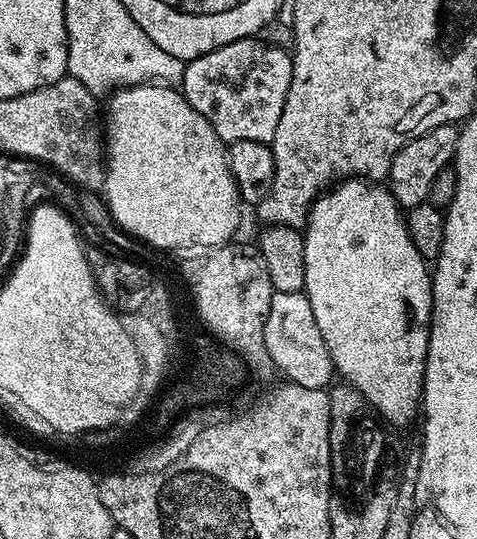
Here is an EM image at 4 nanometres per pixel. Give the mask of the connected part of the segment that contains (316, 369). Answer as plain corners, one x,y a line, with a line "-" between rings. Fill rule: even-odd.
275,291
264,324
264,344
275,368
281,374
283,371
289,382
304,385
304,389
326,389
335,382
334,362
328,345
324,343
324,333
320,333
320,325
316,325
316,316
306,294

